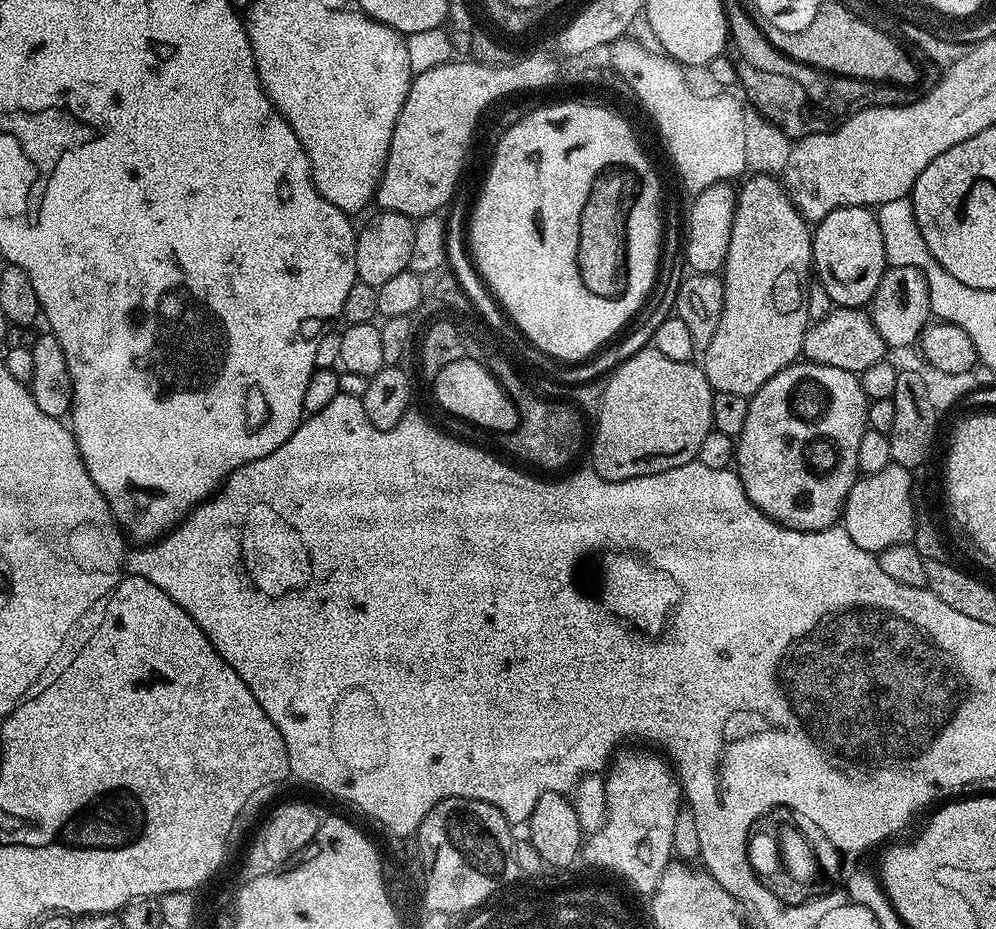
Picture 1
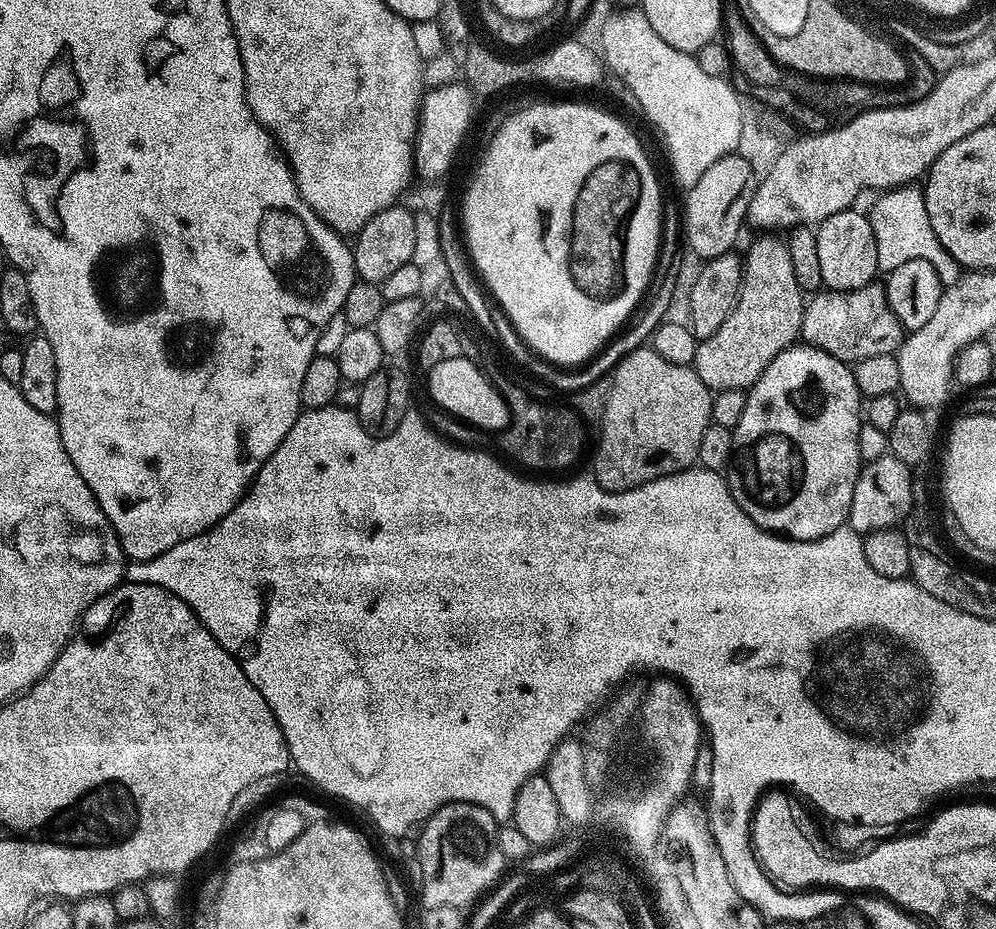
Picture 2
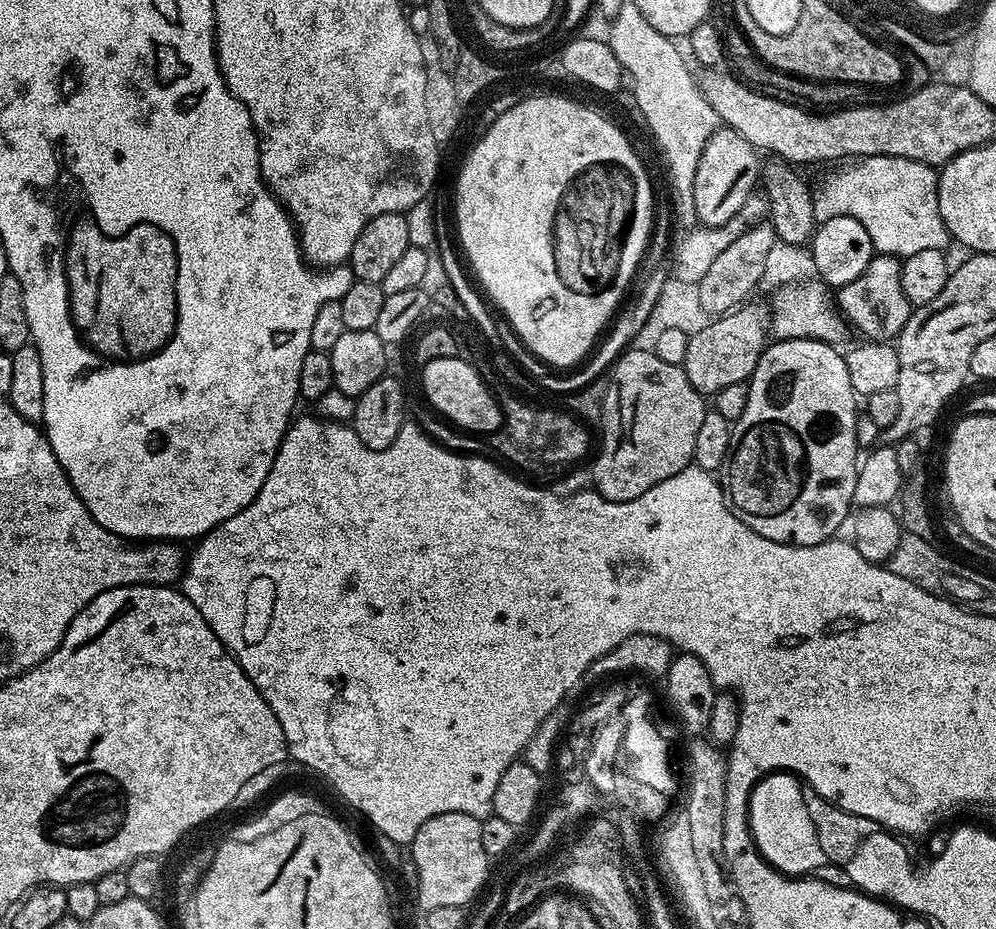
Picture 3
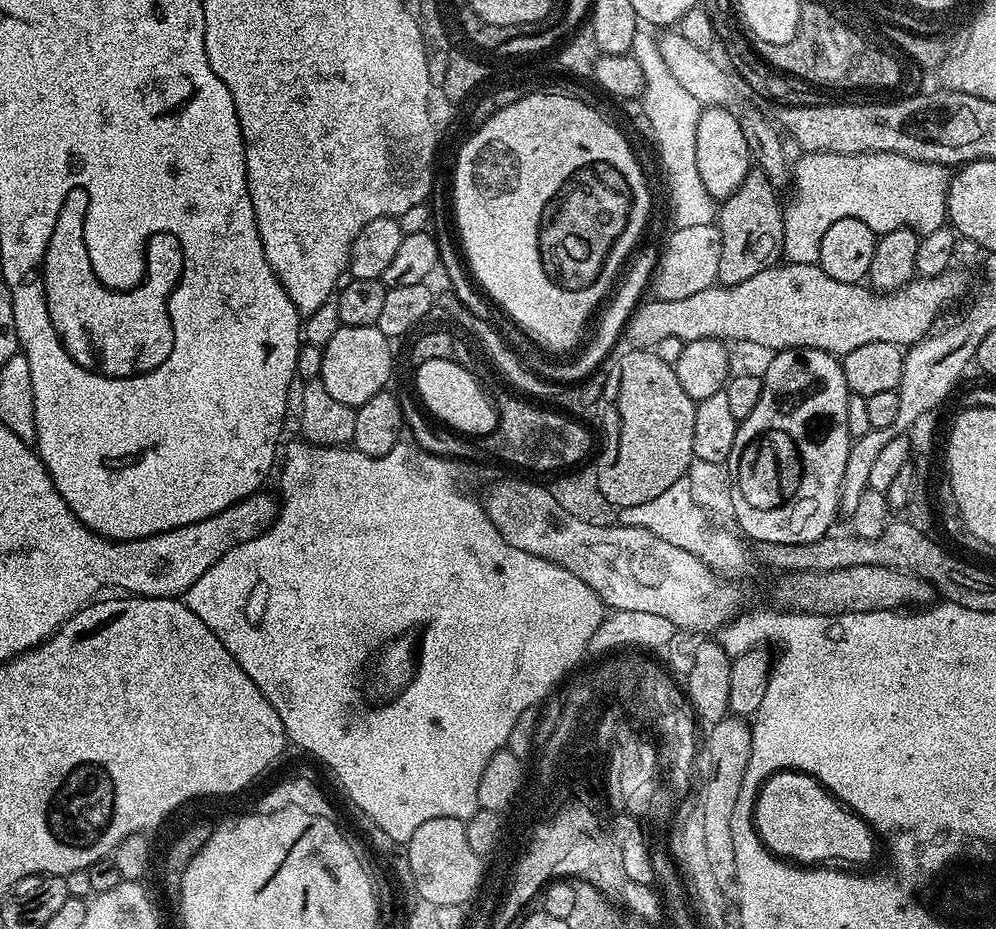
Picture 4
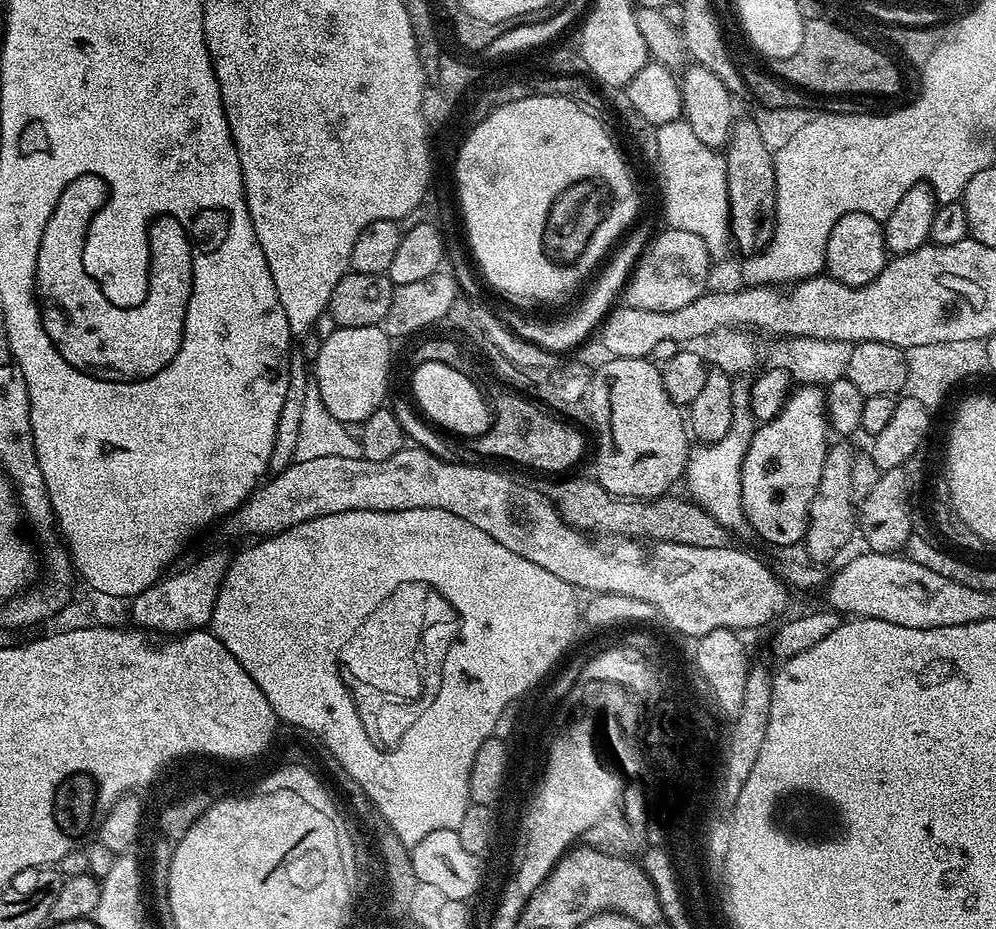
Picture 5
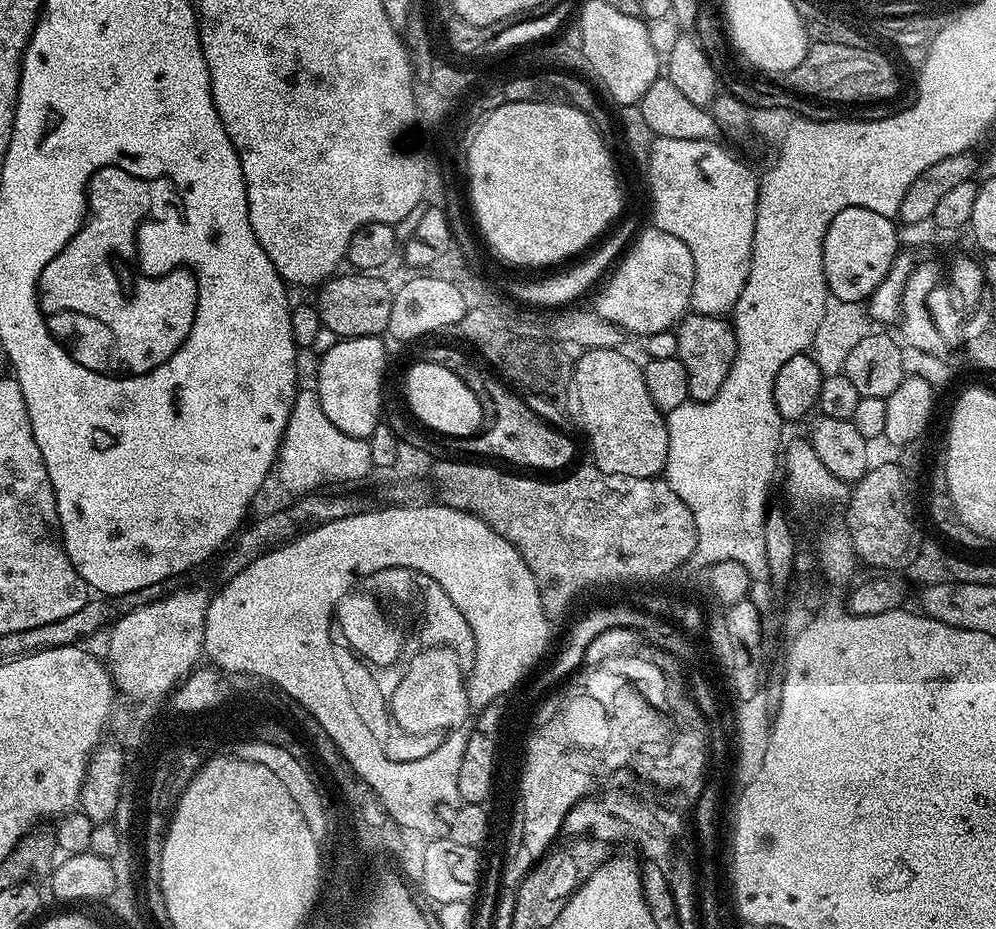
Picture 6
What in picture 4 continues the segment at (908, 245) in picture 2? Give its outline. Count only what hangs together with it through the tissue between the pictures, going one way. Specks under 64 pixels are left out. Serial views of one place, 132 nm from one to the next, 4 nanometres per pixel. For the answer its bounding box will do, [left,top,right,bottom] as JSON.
[783,152,950,264]

